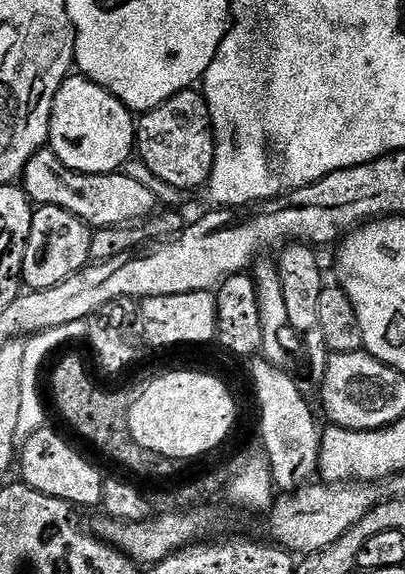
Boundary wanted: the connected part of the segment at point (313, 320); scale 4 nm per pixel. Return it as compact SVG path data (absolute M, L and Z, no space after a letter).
M287 244L278 251L277 267L280 274L281 289L284 293L285 306L288 308L288 322L287 325L293 331L303 337L303 354L307 357L307 378L315 384L322 383L325 372L327 371L327 360L329 351L325 344L325 336L321 336L321 315L317 313L321 309L321 292L325 289L325 282L323 282L323 274L319 271L319 258L315 254L316 251L307 244Z

